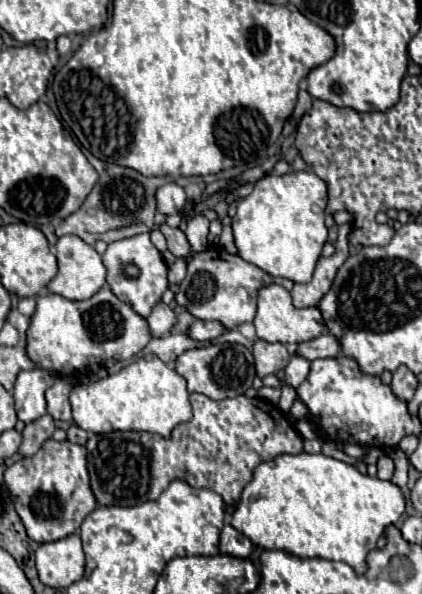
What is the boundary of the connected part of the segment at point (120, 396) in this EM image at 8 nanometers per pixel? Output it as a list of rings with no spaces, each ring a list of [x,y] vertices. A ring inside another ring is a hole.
[[[157,356],[139,358],[127,368],[93,384],[77,384],[71,390],[73,420],[87,432],[105,434],[115,430],[145,430],[169,438],[171,430],[191,418],[187,382]]]

